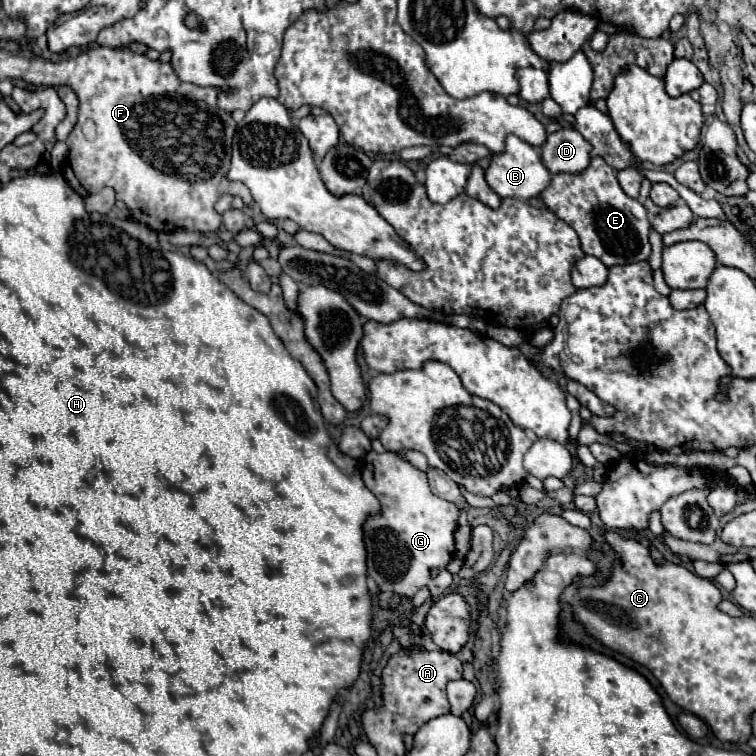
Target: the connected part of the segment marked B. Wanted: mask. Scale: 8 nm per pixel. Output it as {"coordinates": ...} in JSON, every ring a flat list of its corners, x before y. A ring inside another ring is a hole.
{"coordinates":[[508,135,504,151,490,157,490,165,486,169,486,181,502,199,514,197,514,199,526,201,530,197,536,197,540,191,548,187,550,171,542,165,540,153,536,147,528,145,526,141,520,141,516,135]]}

